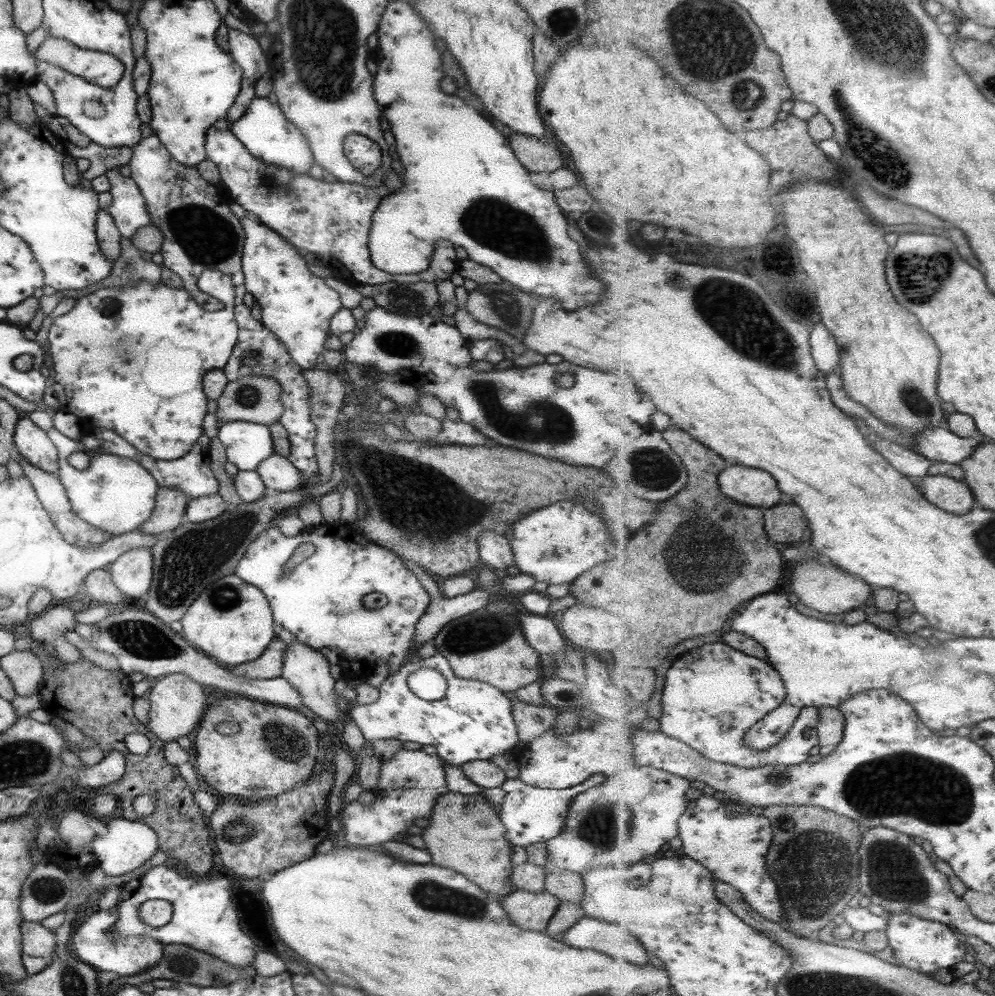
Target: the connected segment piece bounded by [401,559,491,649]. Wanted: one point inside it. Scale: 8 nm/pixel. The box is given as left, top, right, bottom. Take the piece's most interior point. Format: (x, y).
(440, 610)

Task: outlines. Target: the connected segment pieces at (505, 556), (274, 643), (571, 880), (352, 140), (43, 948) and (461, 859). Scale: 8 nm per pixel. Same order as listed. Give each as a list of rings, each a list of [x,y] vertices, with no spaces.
[[[483,531],[476,540],[481,564],[493,569],[498,575],[504,574],[507,566],[513,565],[508,540],[493,531]]]
[[[274,636],[266,646],[263,653],[255,660],[233,667],[233,676],[237,678],[255,678],[255,680],[267,680],[281,677],[281,666],[283,665],[283,653],[286,643]]]
[[[553,869],[544,874],[544,891],[556,896],[559,901],[568,900],[580,904],[583,892],[583,883],[579,873],[565,869]]]
[[[347,134],[344,138],[343,154],[359,174],[373,175],[380,170],[381,151],[372,140],[360,134]]]
[[[21,921],[22,954],[48,959],[55,951],[56,936],[54,930],[44,928],[40,923]]]
[[[447,791],[439,794],[434,802],[425,816],[427,826],[420,834],[425,850],[430,854],[431,864],[462,874],[491,897],[499,899],[513,891],[508,879],[512,871],[509,861],[511,844],[505,838],[506,830],[498,817],[498,810],[488,803],[482,793],[465,796]]]

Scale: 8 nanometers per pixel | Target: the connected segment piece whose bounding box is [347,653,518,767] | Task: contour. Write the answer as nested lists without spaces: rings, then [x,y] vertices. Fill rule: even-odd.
[[[435,653],[430,658],[409,658],[397,674],[391,674],[381,683],[378,688],[377,701],[371,704],[352,704],[347,713],[350,719],[355,722],[366,742],[366,750],[371,746],[371,740],[387,740],[395,738],[402,742],[417,742],[421,746],[429,744],[436,750],[436,755],[441,761],[448,762],[453,766],[460,766],[464,762],[474,760],[489,760],[495,754],[502,754],[506,751],[513,751],[515,742],[518,741],[517,730],[511,717],[512,701],[504,696],[502,691],[473,680],[456,678],[443,655]],[[419,668],[431,668],[445,678],[446,692],[443,699],[439,701],[427,702],[416,699],[406,686],[408,674],[417,671]]]

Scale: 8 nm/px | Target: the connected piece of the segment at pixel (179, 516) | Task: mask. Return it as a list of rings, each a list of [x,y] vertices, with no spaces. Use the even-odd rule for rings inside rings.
[[[158,487],[151,516],[143,522],[138,531],[158,535],[173,530],[184,521],[188,500],[183,491],[171,487]]]

